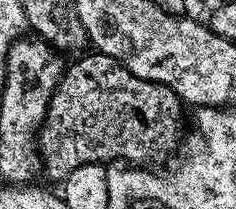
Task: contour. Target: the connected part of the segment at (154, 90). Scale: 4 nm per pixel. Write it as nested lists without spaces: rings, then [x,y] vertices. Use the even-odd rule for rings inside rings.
[[[92,51],[90,55],[80,55],[78,57],[80,60],[76,64],[68,63],[66,65],[64,74],[59,80],[57,87],[55,87],[53,98],[49,102],[47,117],[43,120],[42,128],[39,129],[39,159],[41,161],[41,168],[45,176],[47,172],[48,178],[55,180],[55,182],[62,182],[70,172],[77,170],[77,166],[85,166],[86,164],[106,165],[108,162],[126,162],[131,166],[155,166],[158,165],[155,164],[158,160],[165,159],[167,152],[173,151],[179,144],[179,119],[183,116],[184,108],[179,95],[173,89],[167,88],[163,84],[149,82],[145,78],[137,78],[124,64],[118,64],[116,60],[109,58],[103,52]]]

